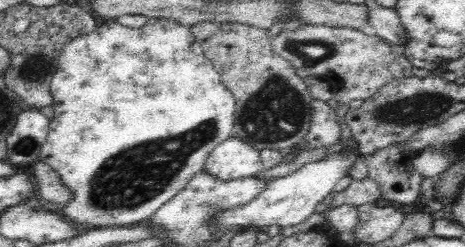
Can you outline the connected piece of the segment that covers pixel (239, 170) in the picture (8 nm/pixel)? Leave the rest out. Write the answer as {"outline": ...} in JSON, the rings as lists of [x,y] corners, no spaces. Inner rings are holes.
{"outline":[[[233,136],[214,148],[203,170],[222,180],[246,178],[262,171],[262,162],[257,148]]]}

